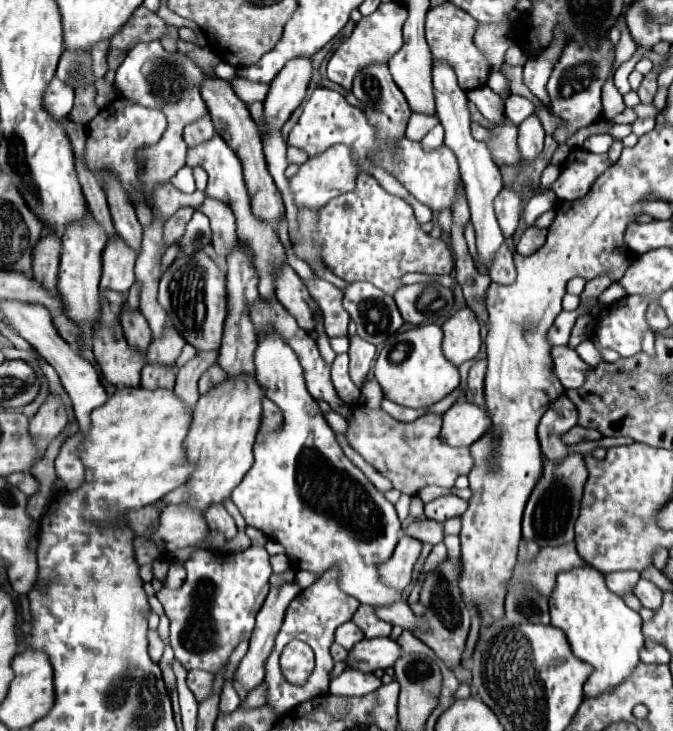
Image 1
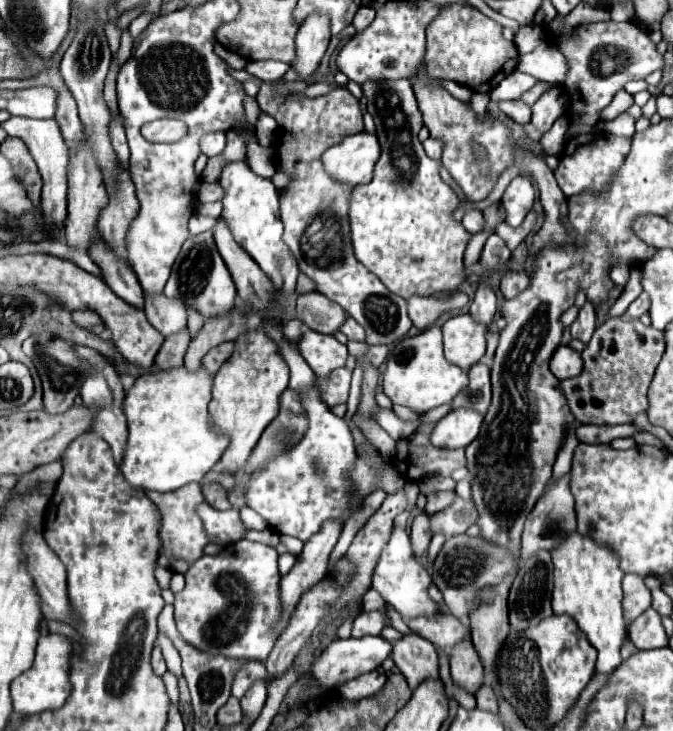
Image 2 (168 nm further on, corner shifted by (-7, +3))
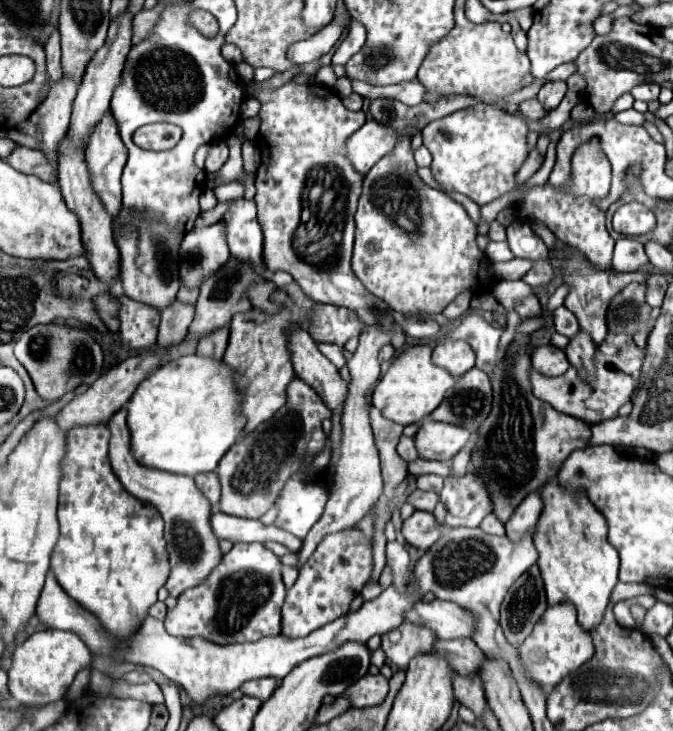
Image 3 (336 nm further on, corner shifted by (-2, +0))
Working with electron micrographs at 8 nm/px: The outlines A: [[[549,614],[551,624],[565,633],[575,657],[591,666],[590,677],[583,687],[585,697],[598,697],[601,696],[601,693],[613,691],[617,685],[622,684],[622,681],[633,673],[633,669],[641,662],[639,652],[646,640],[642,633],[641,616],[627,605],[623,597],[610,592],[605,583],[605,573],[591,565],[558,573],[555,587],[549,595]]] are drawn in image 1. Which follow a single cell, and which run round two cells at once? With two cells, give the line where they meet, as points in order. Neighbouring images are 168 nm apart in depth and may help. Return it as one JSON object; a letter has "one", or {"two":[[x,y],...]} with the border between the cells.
{"A":"one"}

